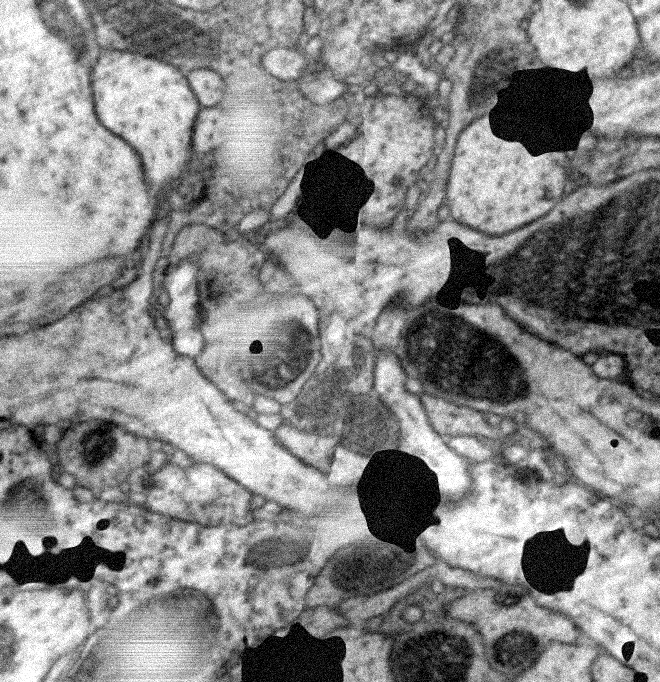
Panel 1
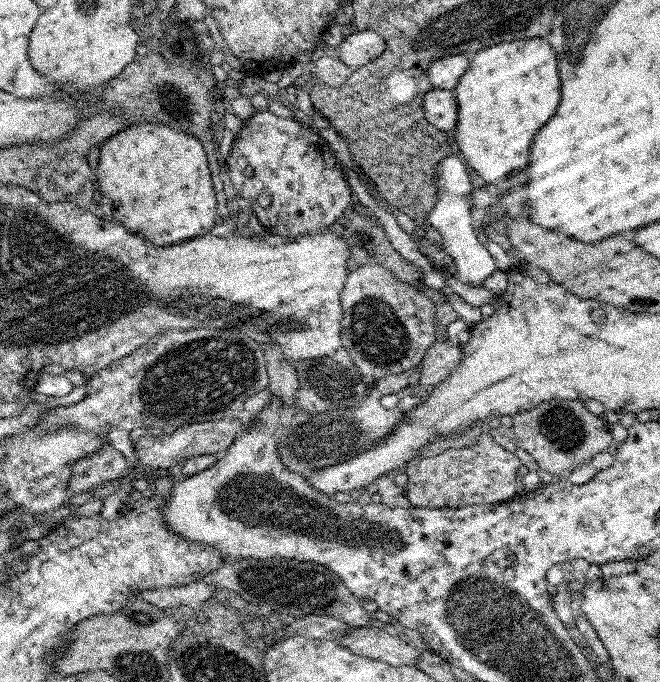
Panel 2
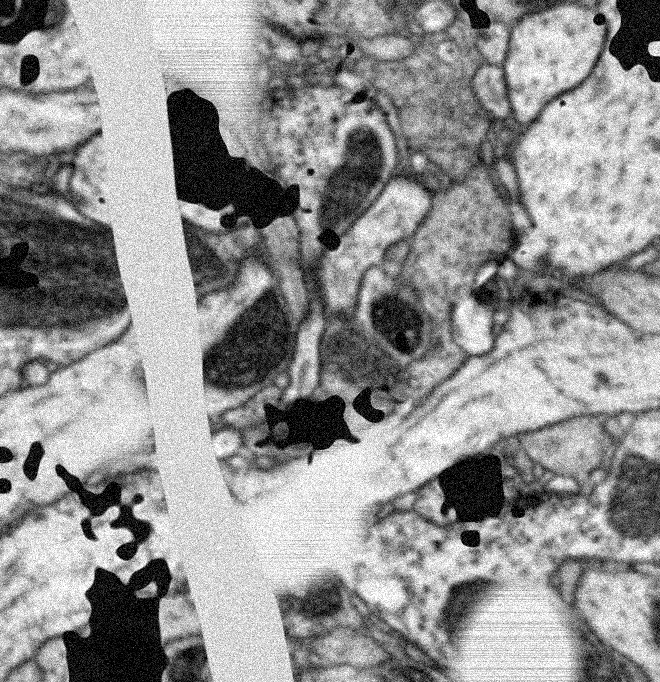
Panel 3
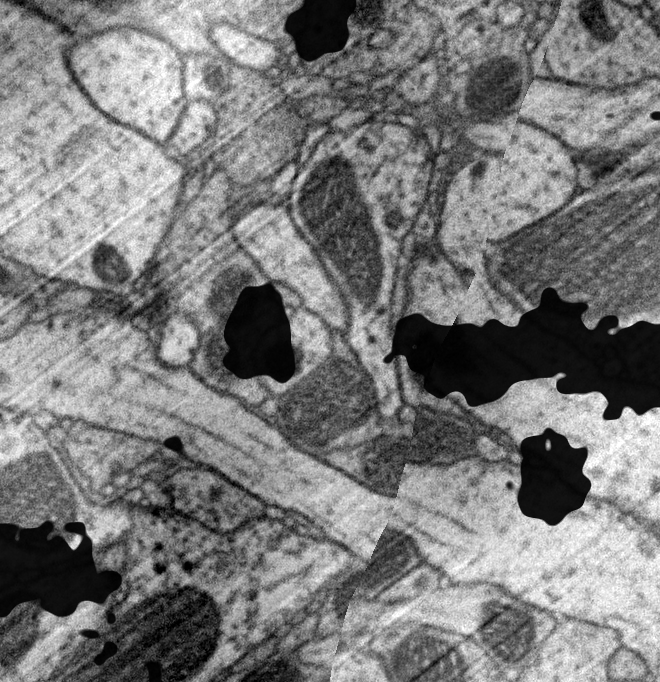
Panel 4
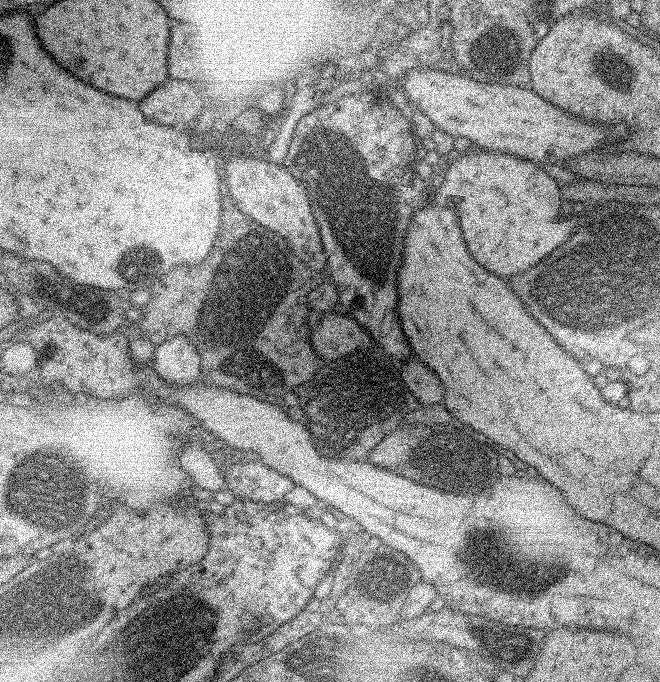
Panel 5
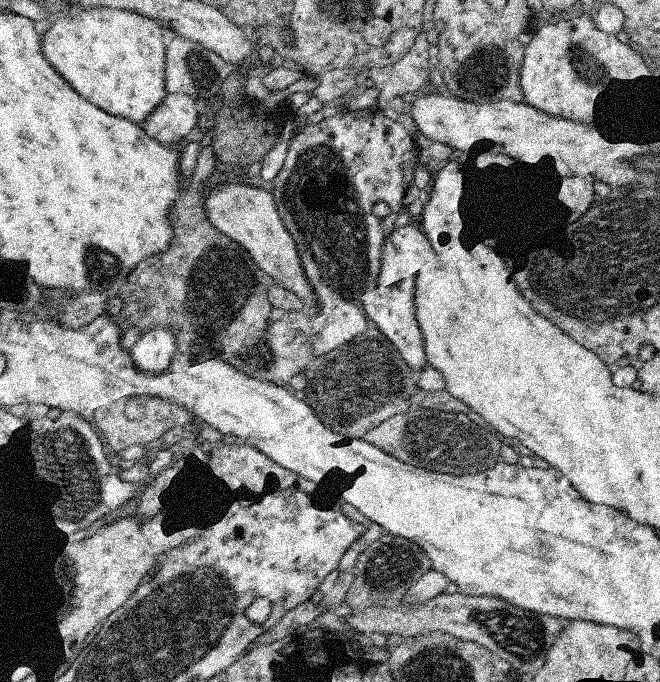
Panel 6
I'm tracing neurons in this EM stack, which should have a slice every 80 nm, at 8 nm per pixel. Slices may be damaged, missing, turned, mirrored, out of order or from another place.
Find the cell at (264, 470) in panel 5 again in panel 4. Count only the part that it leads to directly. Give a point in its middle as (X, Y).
(204, 494)

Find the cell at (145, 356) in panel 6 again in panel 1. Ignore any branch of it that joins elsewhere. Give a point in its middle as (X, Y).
(183, 314)

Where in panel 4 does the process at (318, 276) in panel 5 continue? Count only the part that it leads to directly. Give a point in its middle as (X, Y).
(203, 270)

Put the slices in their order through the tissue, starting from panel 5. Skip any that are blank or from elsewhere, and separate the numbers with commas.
5, 6, 4, 3, 1, 2

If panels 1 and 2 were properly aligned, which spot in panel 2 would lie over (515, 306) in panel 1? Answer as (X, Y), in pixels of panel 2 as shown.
(146, 324)

